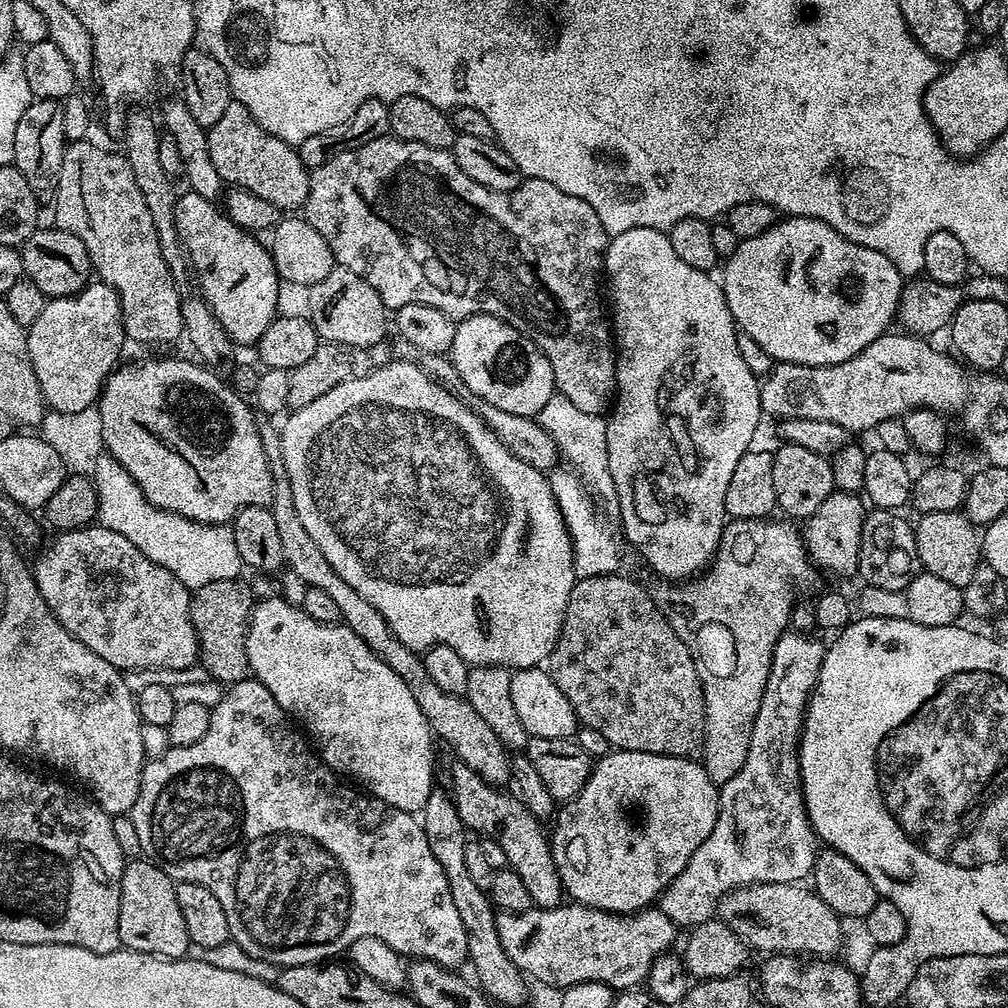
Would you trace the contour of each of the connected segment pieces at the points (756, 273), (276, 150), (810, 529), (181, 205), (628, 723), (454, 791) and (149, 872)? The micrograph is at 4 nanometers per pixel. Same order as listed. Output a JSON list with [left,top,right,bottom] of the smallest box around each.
[[722,216,901,364],[207,102,309,210],[804,490,868,578],[176,190,282,345],[546,575,704,757],[450,762,566,907],[118,858,190,960]]

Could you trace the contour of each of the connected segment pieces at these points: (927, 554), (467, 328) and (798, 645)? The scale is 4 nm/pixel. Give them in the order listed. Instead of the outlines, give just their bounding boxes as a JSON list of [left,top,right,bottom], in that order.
[[914,511,982,588],[450,316,554,417],[658,630,825,926]]

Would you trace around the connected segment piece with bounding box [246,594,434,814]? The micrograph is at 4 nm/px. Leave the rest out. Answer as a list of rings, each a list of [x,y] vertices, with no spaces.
[[[275,594],[265,600],[257,599],[252,605],[248,617],[246,654],[251,675],[261,680],[270,694],[274,694],[285,713],[312,727],[320,743],[319,755],[333,772],[345,777],[357,776],[371,795],[378,800],[385,800],[392,808],[413,814],[423,813],[434,787],[434,736],[429,729],[429,722],[414,700],[409,681],[396,674],[354,630],[343,623],[318,622],[310,618],[303,608],[291,605]]]

